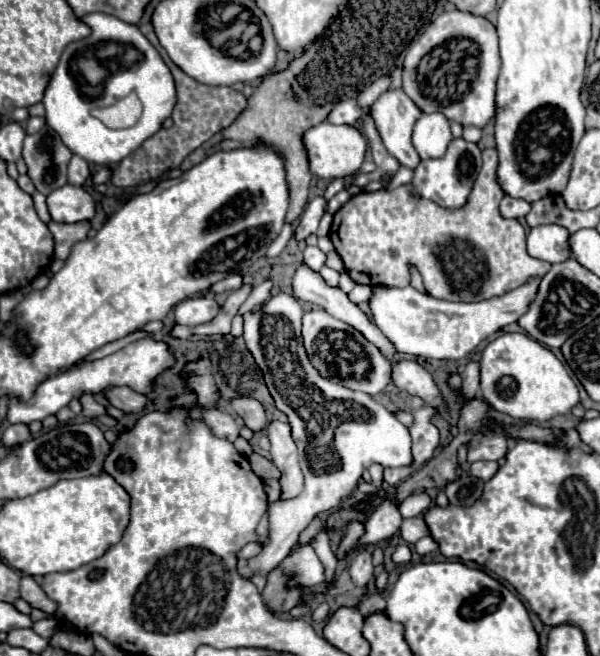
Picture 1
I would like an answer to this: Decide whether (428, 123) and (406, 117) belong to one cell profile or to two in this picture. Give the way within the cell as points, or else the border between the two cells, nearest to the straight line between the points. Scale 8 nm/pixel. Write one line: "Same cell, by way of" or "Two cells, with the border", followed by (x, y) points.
Two cells, with the border (422, 160), (415, 150), (414, 143), (412, 143), (412, 135), (414, 125), (424, 113)

